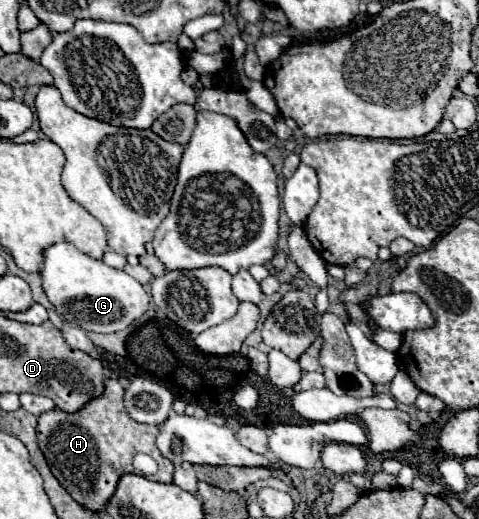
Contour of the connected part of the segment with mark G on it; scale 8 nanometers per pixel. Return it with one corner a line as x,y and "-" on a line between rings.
58,242
44,250
40,278
44,294
54,310
62,314
66,322
76,324
86,332
110,334
124,330
150,308
150,296
140,282
136,282
124,270
110,268
102,260
82,254
68,242

